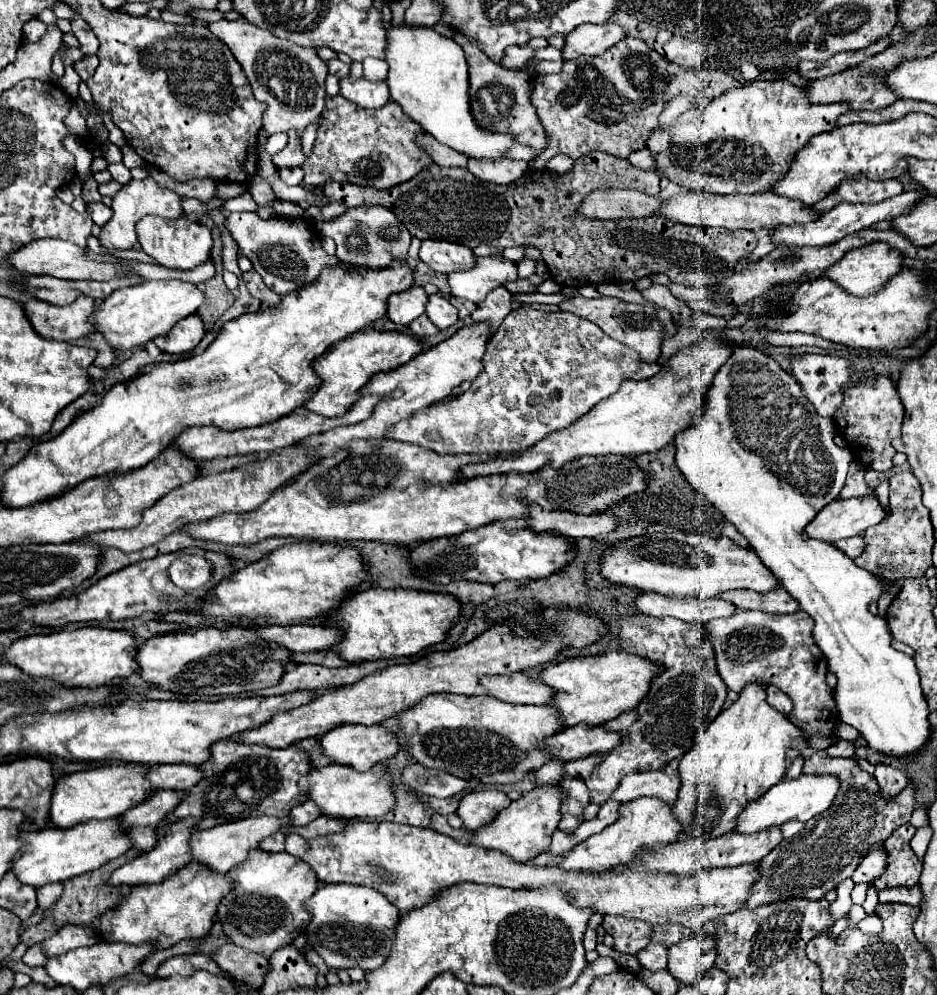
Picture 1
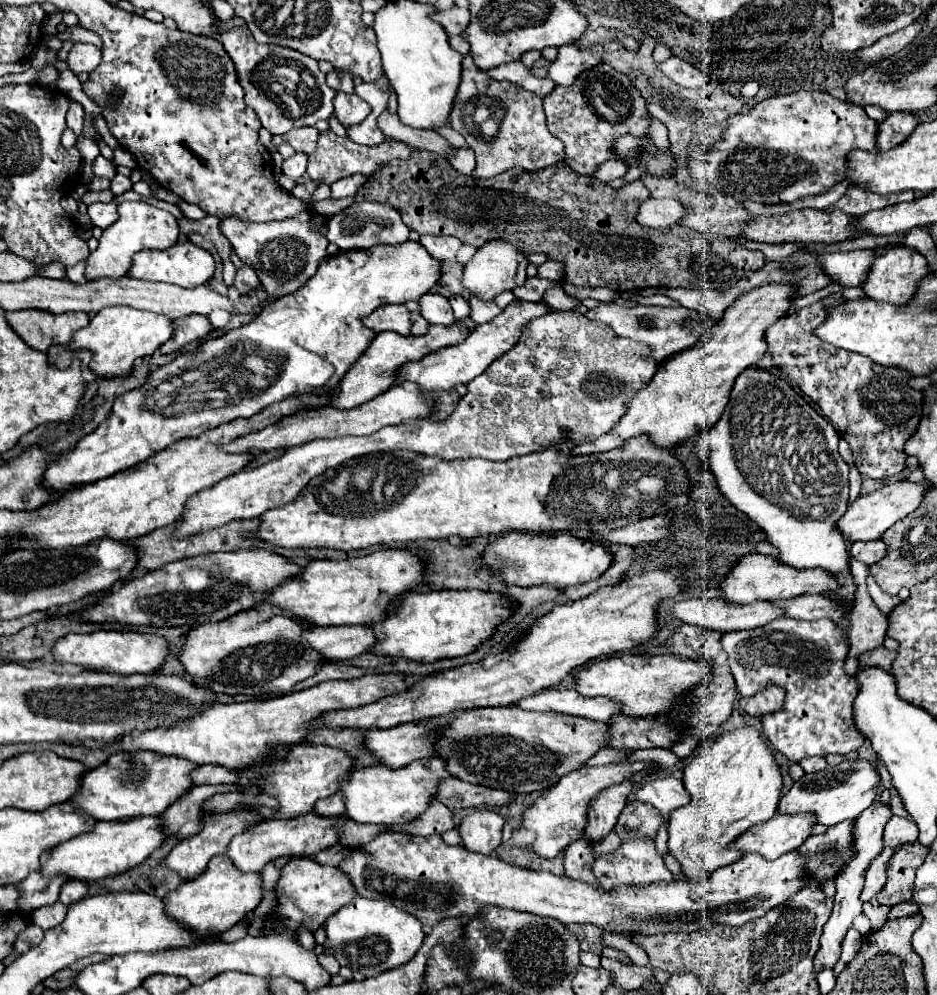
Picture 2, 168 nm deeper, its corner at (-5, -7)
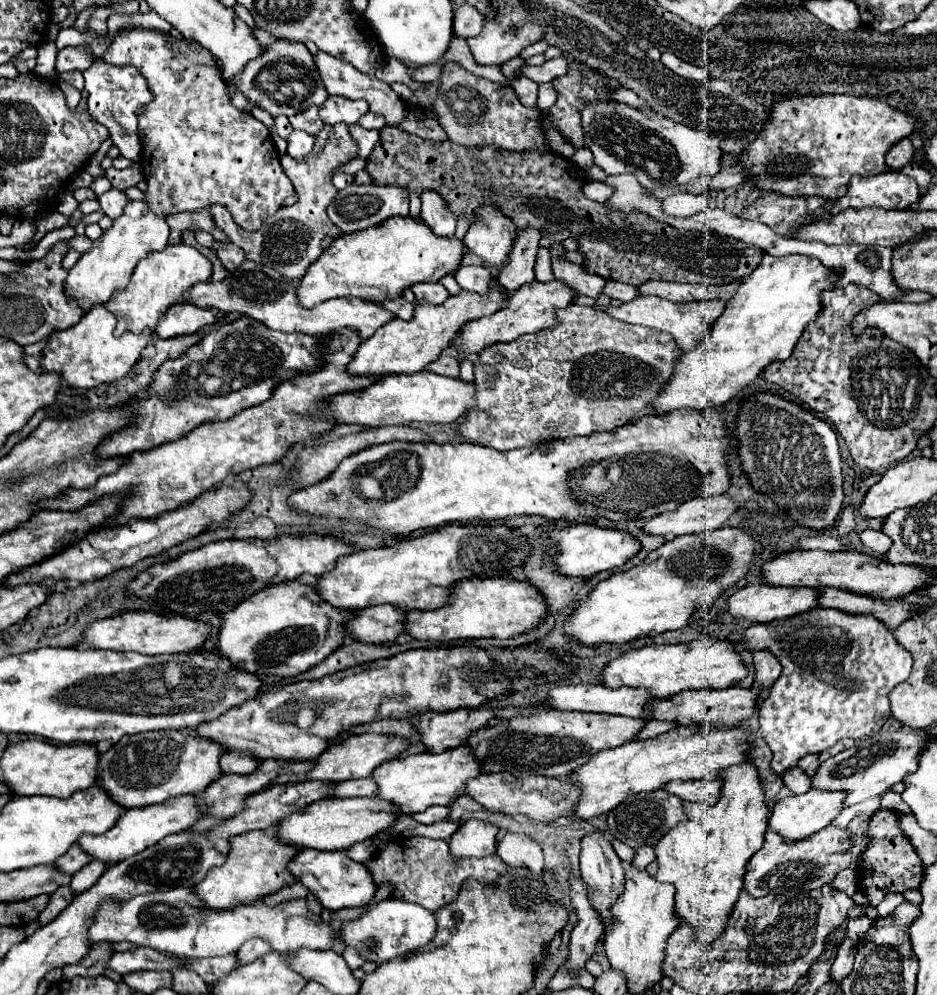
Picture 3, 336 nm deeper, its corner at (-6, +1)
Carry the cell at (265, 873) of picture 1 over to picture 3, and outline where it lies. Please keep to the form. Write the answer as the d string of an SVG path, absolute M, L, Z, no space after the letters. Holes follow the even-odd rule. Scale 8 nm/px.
M301 849L297 857L289 863L289 869L293 875L309 887L311 893L317 895L319 903L327 909L345 909L345 907L361 907L367 905L375 891L377 885L371 877L371 871L353 859L349 859L343 851L315 851L315 849Z

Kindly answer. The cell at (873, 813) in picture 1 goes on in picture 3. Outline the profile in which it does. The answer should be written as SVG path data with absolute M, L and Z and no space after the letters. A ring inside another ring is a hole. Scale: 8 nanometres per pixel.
M805 755L801 761L799 761L799 767L803 769L803 773L807 777L813 777L815 775L815 769L819 769L819 759L817 755Z

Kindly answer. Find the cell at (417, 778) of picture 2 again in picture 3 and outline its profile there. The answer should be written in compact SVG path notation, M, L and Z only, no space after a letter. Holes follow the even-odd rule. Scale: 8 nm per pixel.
M461 745L457 749L449 749L443 753L421 753L409 755L405 759L393 759L379 765L373 771L373 779L379 787L379 797L395 803L403 813L425 811L433 805L451 805L455 797L465 793L465 785L469 779L481 773L481 761L475 759L469 745Z

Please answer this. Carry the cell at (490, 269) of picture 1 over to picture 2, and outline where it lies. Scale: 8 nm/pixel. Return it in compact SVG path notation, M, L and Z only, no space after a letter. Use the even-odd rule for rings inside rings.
M490 241L488 245L480 247L476 255L464 265L464 277L462 277L462 287L468 295L474 295L482 301L490 301L502 291L512 291L514 287L524 285L526 281L526 257L518 253L510 243L506 241Z

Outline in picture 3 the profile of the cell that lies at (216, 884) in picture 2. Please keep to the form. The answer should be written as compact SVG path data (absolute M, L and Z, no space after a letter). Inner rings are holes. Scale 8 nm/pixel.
M275 827L267 831L251 831L231 839L231 853L223 867L215 867L207 873L207 877L197 885L197 893L209 909L229 909L239 903L253 903L271 893L281 891L285 885L295 883L295 877L287 869L291 857L295 857L297 849L291 845L279 845L275 841Z

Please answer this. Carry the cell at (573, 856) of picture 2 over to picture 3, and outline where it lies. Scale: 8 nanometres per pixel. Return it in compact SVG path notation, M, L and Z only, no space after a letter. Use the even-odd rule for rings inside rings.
M577 875L571 877L571 901L573 901L573 909L577 911L579 921L571 933L567 965L569 965L569 975L577 975L595 953L595 947L603 935L603 925L587 899L587 889L581 877Z

